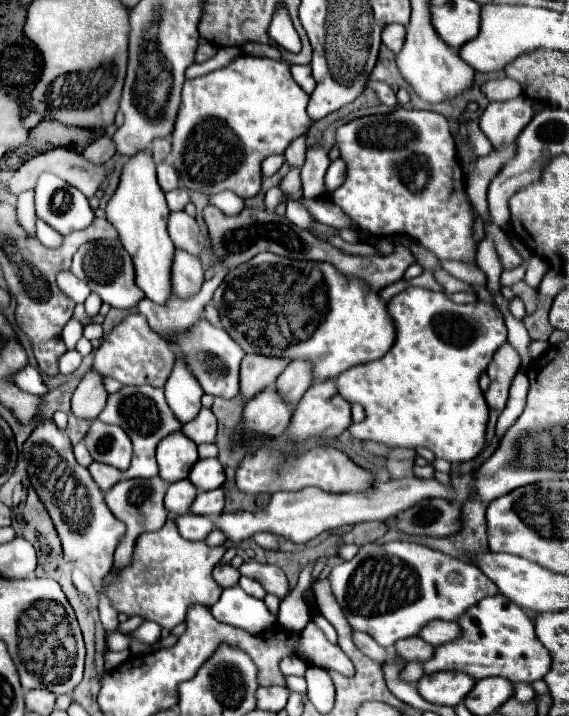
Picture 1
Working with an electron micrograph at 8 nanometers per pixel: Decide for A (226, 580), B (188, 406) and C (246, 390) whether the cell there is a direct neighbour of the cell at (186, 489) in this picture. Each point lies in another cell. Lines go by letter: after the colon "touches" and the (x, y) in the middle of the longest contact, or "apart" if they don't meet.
A: apart
B: apart
C: apart

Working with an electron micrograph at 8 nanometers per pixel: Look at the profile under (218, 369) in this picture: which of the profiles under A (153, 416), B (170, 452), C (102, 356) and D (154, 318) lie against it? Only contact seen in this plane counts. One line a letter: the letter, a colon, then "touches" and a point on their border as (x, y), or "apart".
A: apart
B: apart
C: touches (171, 345)
D: touches (186, 330)

